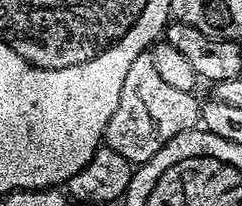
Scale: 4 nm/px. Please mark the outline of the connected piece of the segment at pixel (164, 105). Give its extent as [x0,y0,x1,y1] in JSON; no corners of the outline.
[104,53,199,165]

